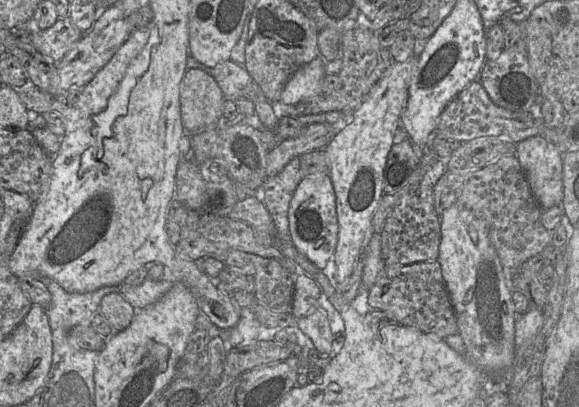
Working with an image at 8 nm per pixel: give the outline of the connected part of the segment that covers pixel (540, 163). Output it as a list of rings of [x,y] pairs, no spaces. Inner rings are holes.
[[[532,136],[516,144],[515,156],[526,174],[537,204],[543,210],[562,206],[563,154],[545,137]]]

